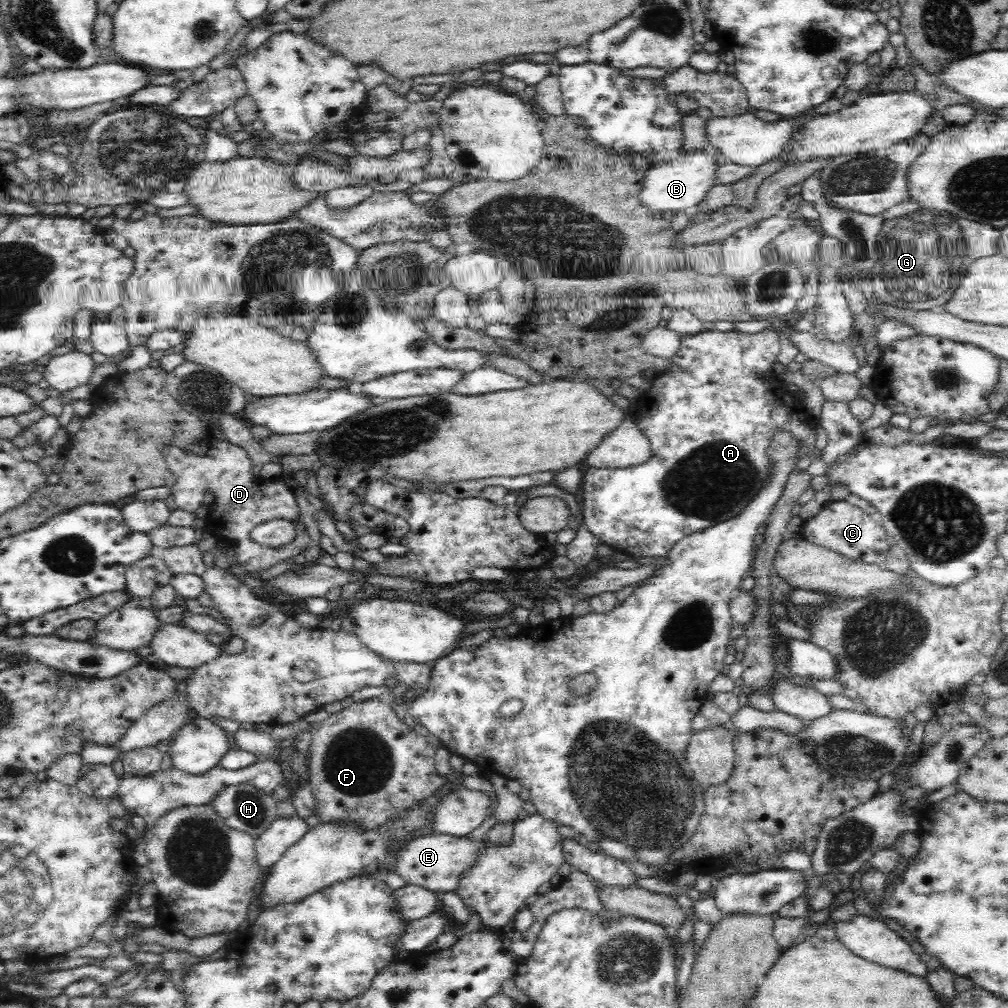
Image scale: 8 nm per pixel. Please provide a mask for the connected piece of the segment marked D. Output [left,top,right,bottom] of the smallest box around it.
[166,441,312,570]

